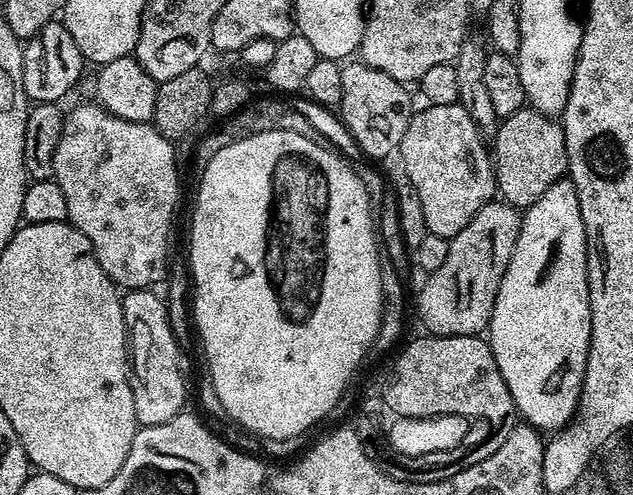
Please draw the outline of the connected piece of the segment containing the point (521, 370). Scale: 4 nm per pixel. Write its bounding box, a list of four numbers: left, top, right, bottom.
[486,180,590,432]

